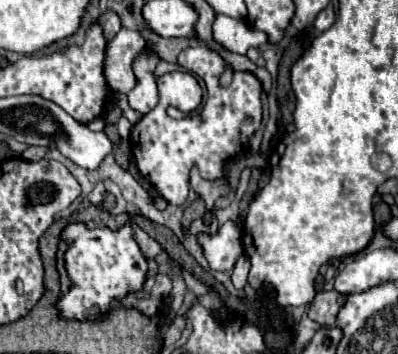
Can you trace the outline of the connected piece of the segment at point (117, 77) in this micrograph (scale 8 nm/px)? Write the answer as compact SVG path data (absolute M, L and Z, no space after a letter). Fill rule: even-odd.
M122 28L108 44L104 74L114 92L126 94L136 84L132 62L144 50L144 46L146 46L146 40L138 32L128 28Z

